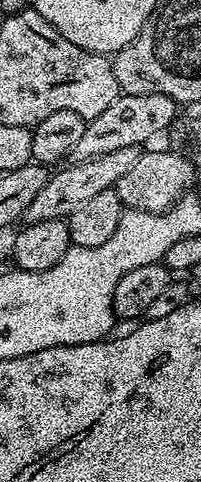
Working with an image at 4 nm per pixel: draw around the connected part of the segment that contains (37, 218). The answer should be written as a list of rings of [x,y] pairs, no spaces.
[[[140,145],[119,147],[119,151],[107,151],[107,155],[99,155],[86,161],[74,160],[73,165],[62,164],[56,171],[50,172],[47,183],[43,183],[39,195],[31,199],[23,218],[24,224],[65,221],[76,209],[83,207],[83,203],[90,201],[94,195],[99,195],[99,191],[107,191],[117,186],[120,177],[137,162],[142,151]]]

